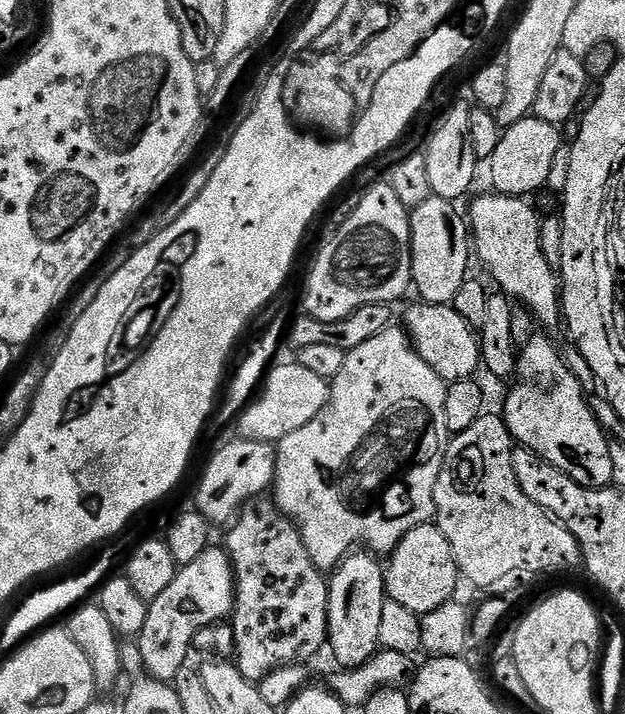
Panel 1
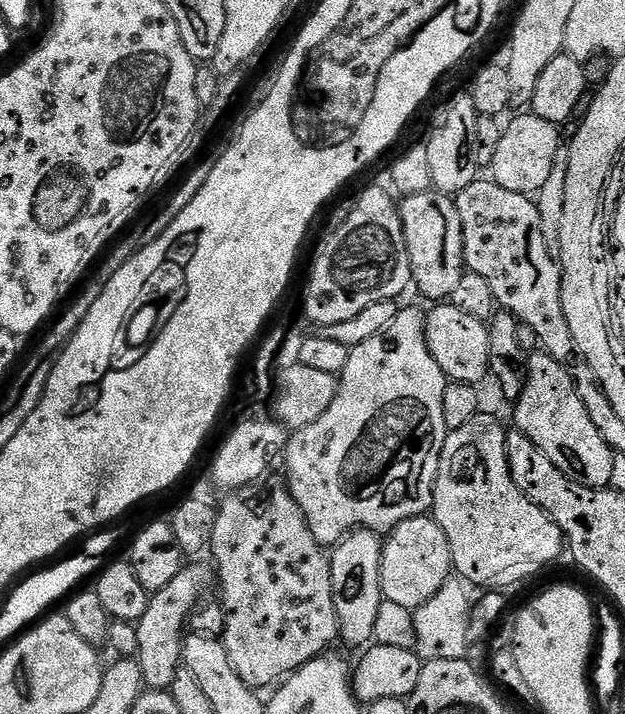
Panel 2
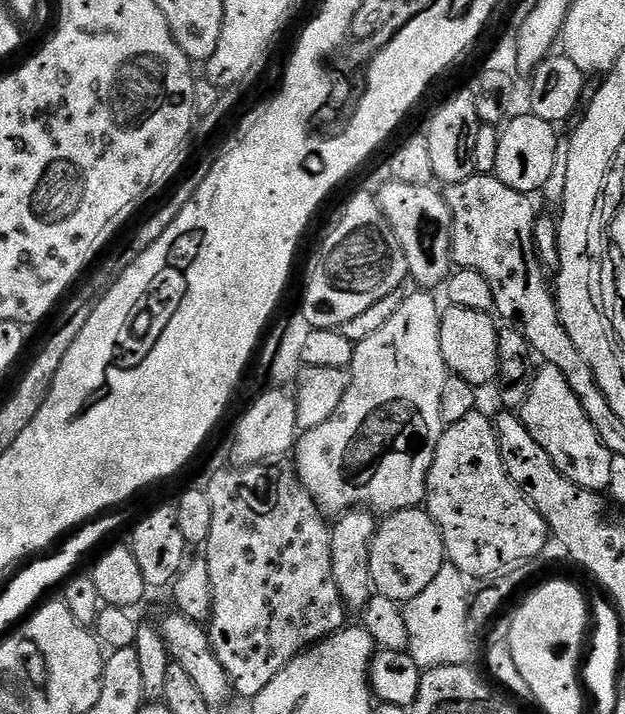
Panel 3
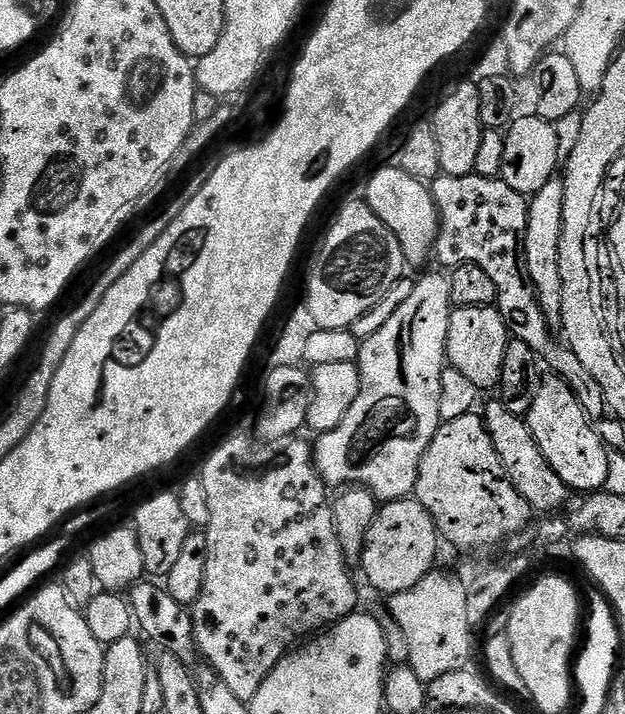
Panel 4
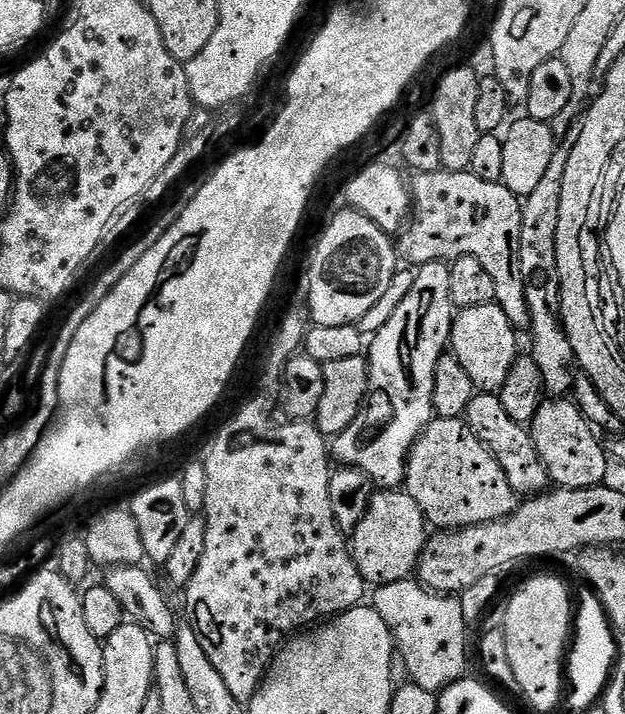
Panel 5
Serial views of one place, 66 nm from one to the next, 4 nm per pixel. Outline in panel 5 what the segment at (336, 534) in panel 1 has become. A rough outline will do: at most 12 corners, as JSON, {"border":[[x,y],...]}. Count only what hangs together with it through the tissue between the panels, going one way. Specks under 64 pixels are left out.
{"border":[[421,264],[367,345],[368,390],[331,441],[396,490],[434,418],[449,265]]}

